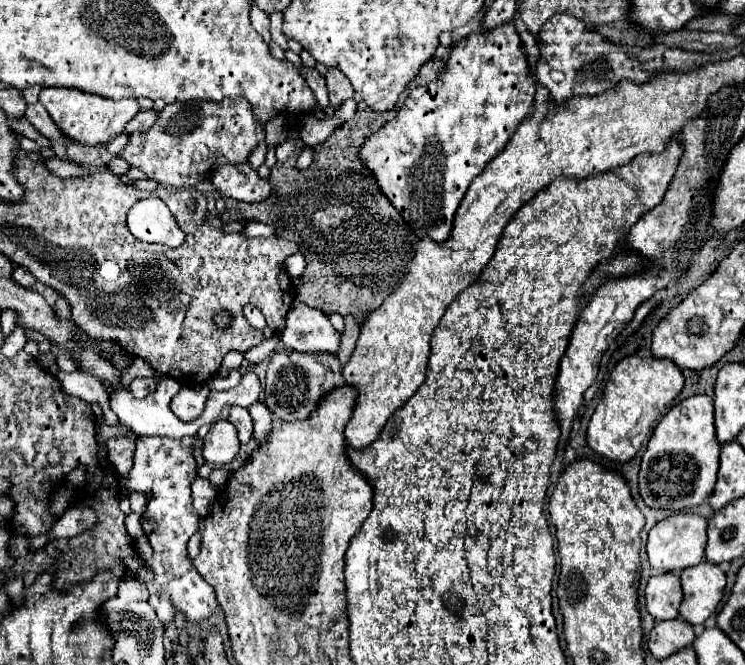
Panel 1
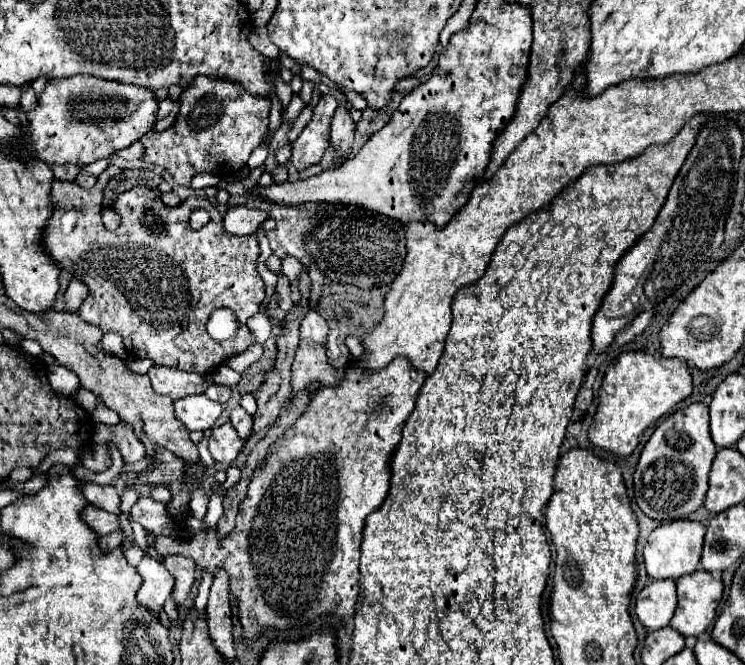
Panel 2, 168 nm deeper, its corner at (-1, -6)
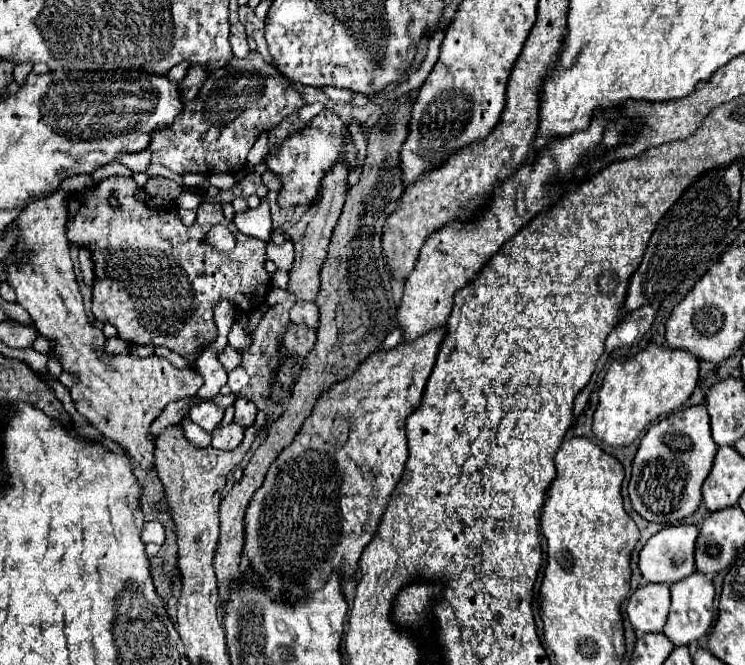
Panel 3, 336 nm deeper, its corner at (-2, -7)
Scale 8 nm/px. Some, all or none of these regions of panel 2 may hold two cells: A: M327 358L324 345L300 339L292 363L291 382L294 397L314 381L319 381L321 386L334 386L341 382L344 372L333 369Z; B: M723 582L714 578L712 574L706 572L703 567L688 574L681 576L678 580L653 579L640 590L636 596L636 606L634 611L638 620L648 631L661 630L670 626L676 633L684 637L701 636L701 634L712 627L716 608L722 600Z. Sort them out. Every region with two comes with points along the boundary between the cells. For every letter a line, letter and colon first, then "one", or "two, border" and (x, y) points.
A: one
B: two, border (675, 581), (676, 604), (669, 620), (669, 625)

